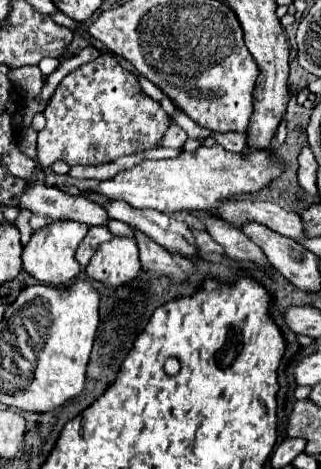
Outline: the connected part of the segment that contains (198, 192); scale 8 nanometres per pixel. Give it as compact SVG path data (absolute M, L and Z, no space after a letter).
M201 146L195 152L181 152L173 160L145 160L135 168L121 170L113 178L103 180L93 188L95 194L107 200L123 200L133 208L153 208L159 212L177 210L213 210L225 198L257 192L283 172L281 162L273 162L269 150L251 154L231 154L221 146Z

